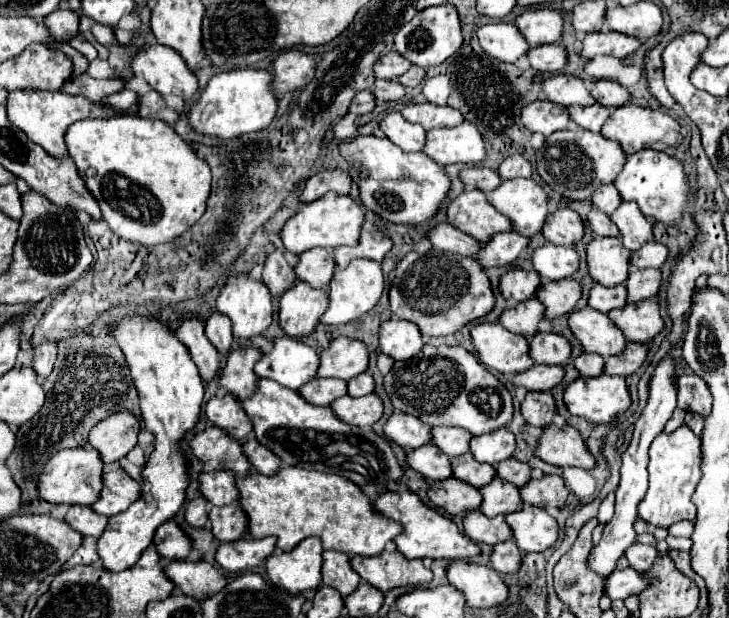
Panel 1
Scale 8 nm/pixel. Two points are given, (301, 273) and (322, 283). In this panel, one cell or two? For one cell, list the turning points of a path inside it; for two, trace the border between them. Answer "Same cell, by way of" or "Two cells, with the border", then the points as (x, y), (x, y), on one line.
Same cell, by way of (312, 277)

